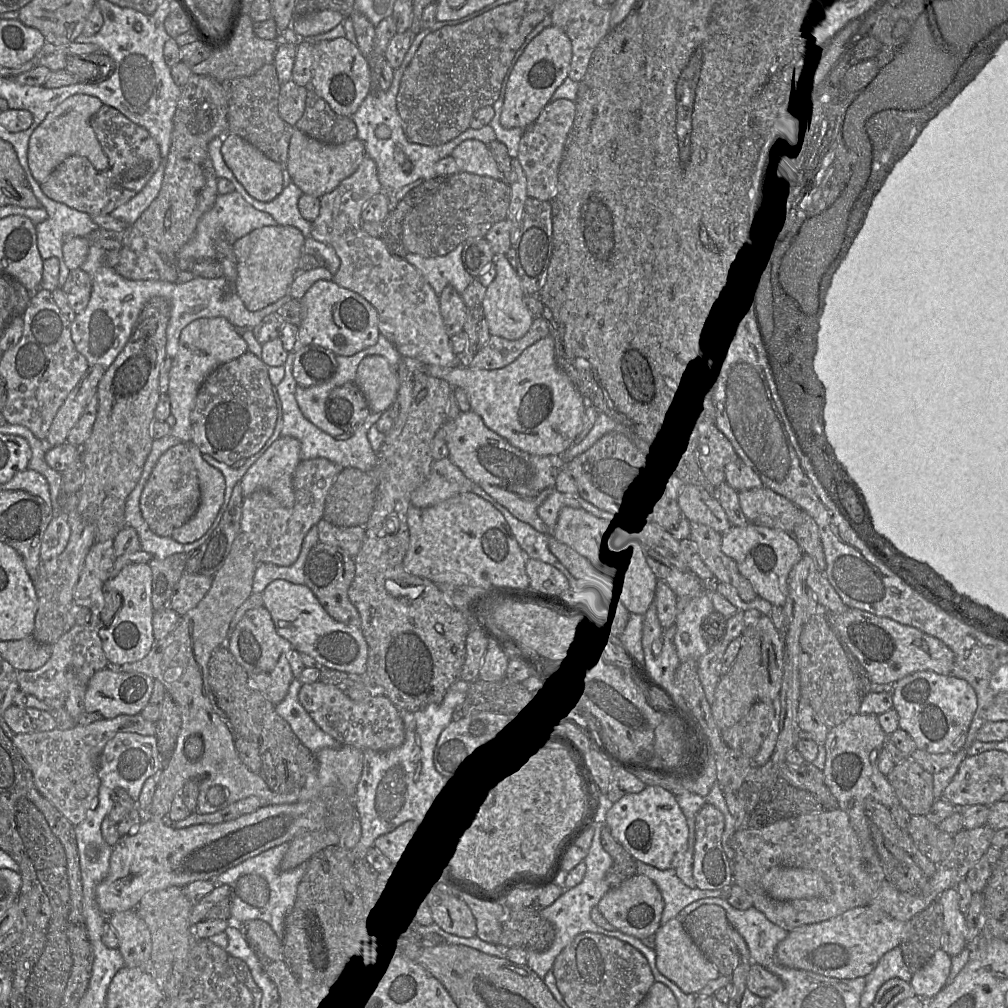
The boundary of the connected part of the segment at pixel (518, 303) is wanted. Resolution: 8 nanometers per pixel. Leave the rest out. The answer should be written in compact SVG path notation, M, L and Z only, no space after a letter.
M495 255L493 262L496 265L496 276L494 281L487 287L482 301L484 318L487 321L491 335L507 340L517 340L528 332L534 316L531 315L524 303L525 294L520 279L507 256Z

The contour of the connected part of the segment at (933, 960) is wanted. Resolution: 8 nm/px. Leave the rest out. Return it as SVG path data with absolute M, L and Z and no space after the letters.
M937 950L927 963L914 972L910 985L914 995L927 1002L934 998L947 984L951 970L951 956Z

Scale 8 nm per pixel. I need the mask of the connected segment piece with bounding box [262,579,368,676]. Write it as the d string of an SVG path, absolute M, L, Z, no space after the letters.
M276 579L262 593L264 607L274 621L277 633L288 640L294 649L315 659L320 667L364 676L367 670L368 646L358 627L333 619L305 584Z

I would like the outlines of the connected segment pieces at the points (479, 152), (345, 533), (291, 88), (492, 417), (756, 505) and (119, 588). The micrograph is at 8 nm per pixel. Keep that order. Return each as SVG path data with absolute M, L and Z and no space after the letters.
M465 140L452 151L451 156L458 162L460 171L505 181L488 146L481 141Z
M324 518L315 527L318 530L319 542L340 547L352 558L360 551L365 535L364 527L338 527Z
M292 80L280 84L278 112L289 125L294 126L303 115L307 92L308 87L297 85Z
M551 335L529 346L516 360L500 369L436 365L425 368L429 375L445 380L451 387L462 388L471 411L479 415L490 430L524 452L560 457L576 443L587 402L558 368Z
M761 487L738 492L739 504L749 523L792 533L800 509L787 498Z
M131 564L103 585L103 592L116 591L122 598L122 607L115 614L109 625L98 631L102 648L111 666L120 666L143 659L155 643L152 619L155 610L152 606L152 571L149 564Z

